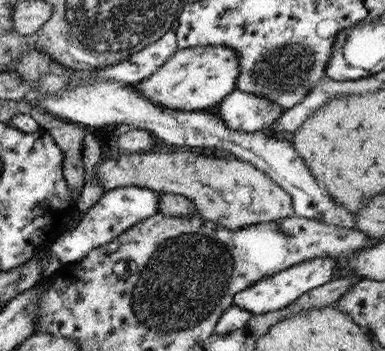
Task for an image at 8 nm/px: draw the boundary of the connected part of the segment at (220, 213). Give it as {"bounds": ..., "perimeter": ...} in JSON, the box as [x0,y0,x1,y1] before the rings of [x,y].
{"bounds":[97,148,293,230],"perimeter":[[[169,148],[156,153],[140,155],[119,153],[116,159],[103,159],[97,169],[97,178],[103,183],[105,191],[122,186],[134,186],[185,197],[194,204],[201,218],[213,221],[226,229],[236,230],[246,225],[276,221],[293,215],[288,193],[252,164],[234,157],[220,159],[206,157],[199,153],[189,153],[185,148],[180,150]]]}

